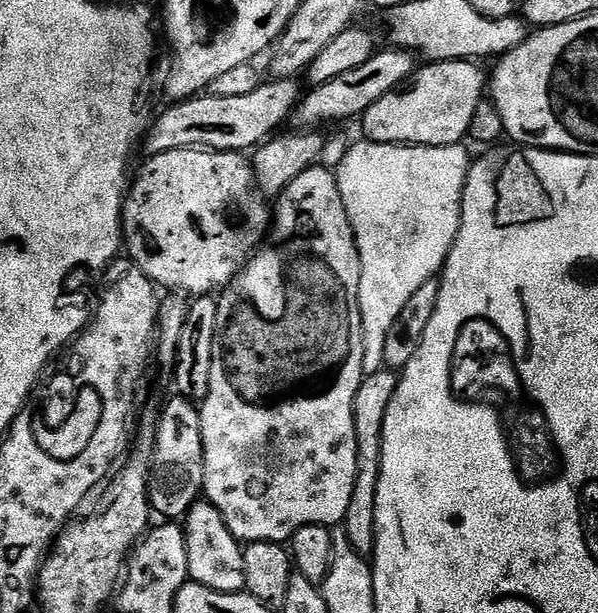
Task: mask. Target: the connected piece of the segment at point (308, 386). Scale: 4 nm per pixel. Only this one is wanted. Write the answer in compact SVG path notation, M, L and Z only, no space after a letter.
M318 165L307 169L303 173L299 173L299 177L295 177L295 181L291 181L291 185L287 185L287 189L283 189L280 195L276 196L275 210L271 215L271 238L245 264L245 268L233 278L233 282L220 292L219 298L217 299L217 308L219 309L219 317L217 318L217 344L213 350L213 360L211 361L211 389L207 389L207 397L199 405L201 428L203 429L203 465L205 466L205 490L203 495L211 505L215 505L215 509L219 509L219 513L223 517L227 529L231 529L233 536L242 544L284 544L286 541L292 539L293 534L301 527L319 525L320 527L332 529L344 524L347 505L351 505L351 493L355 493L355 477L357 476L357 442L355 441L355 413L353 412L355 409L355 393L359 393L359 385L366 376L365 370L363 369L363 325L361 324L361 310L359 309L360 276L361 254L357 248L357 238L353 232L353 226L347 217L347 209L343 205L343 197L339 193L336 174L330 168L328 171L325 165Z

